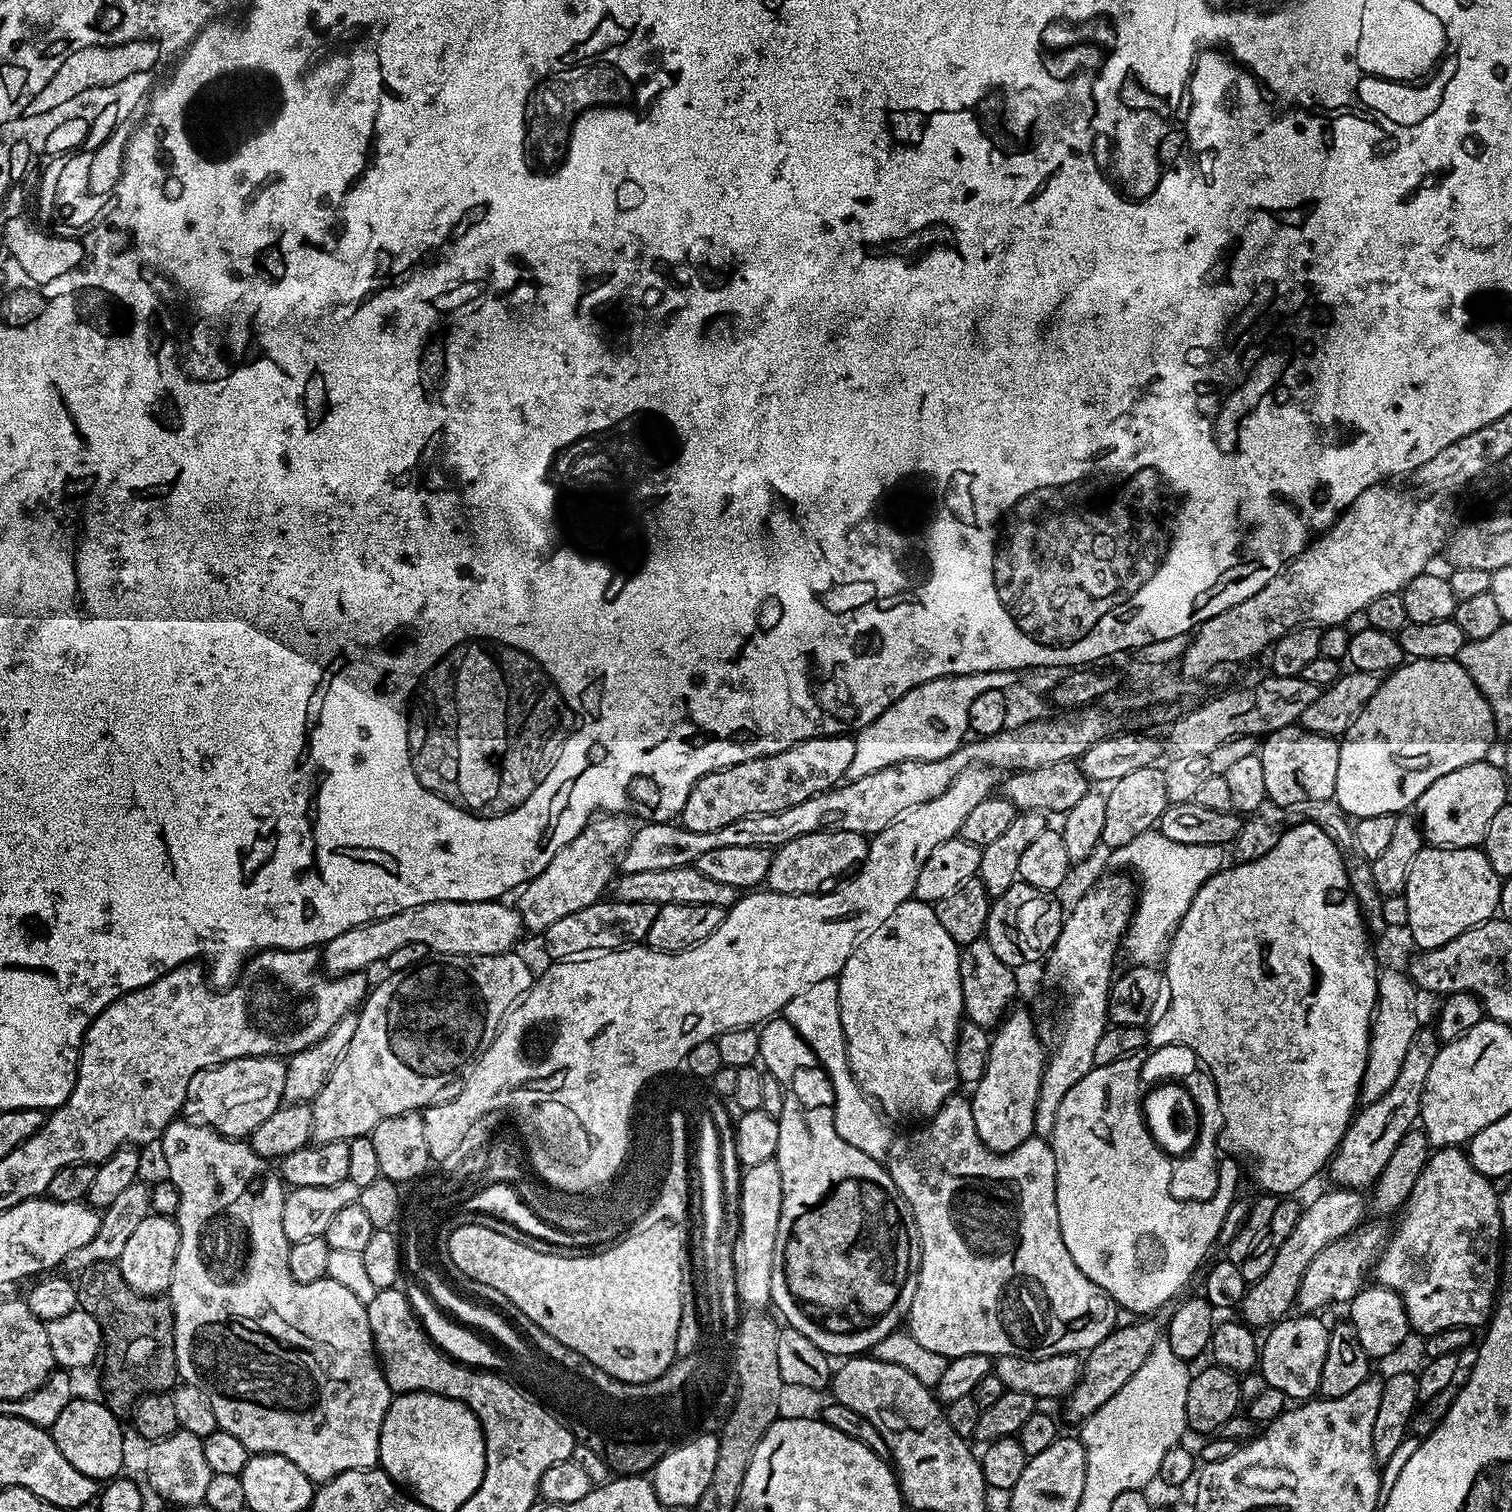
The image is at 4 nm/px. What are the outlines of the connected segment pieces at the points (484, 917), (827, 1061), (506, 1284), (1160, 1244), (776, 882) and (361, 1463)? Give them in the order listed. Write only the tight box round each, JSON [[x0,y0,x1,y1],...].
[[322,900,522,976],[783,979,894,1162],[446,1142,690,1383],[1050,1054,1240,1314],[766,832,869,894],[158,1118,394,1482]]

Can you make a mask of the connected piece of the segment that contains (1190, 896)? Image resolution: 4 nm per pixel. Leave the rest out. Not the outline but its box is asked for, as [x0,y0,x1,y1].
[1111,830,1225,966]

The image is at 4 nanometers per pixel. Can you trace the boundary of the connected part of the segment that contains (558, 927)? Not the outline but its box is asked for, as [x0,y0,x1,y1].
[543,898,660,962]

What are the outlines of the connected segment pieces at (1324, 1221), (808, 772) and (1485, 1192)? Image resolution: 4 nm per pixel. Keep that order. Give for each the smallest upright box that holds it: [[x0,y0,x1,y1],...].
[[1238,1187,1366,1330],[678,734,855,830],[1374,1147,1505,1337]]

